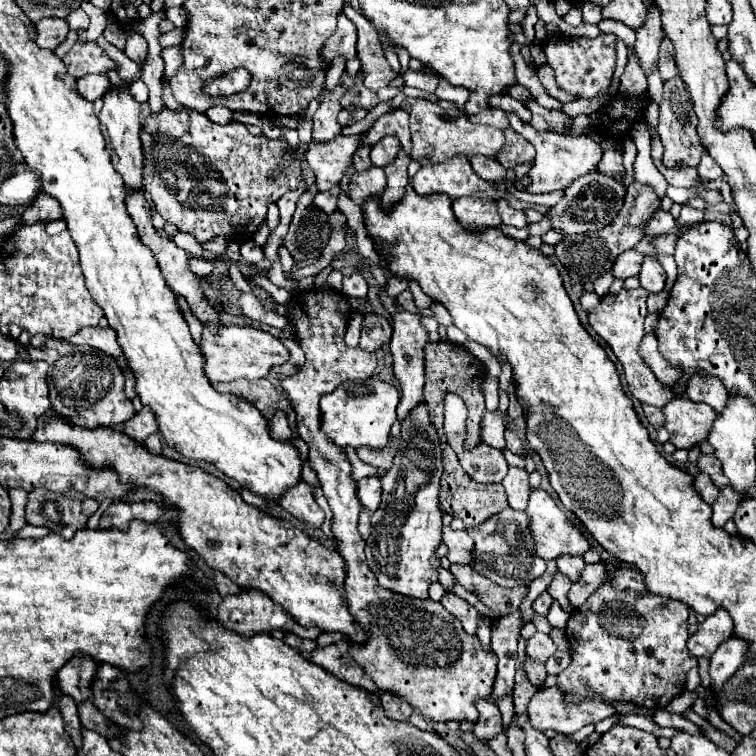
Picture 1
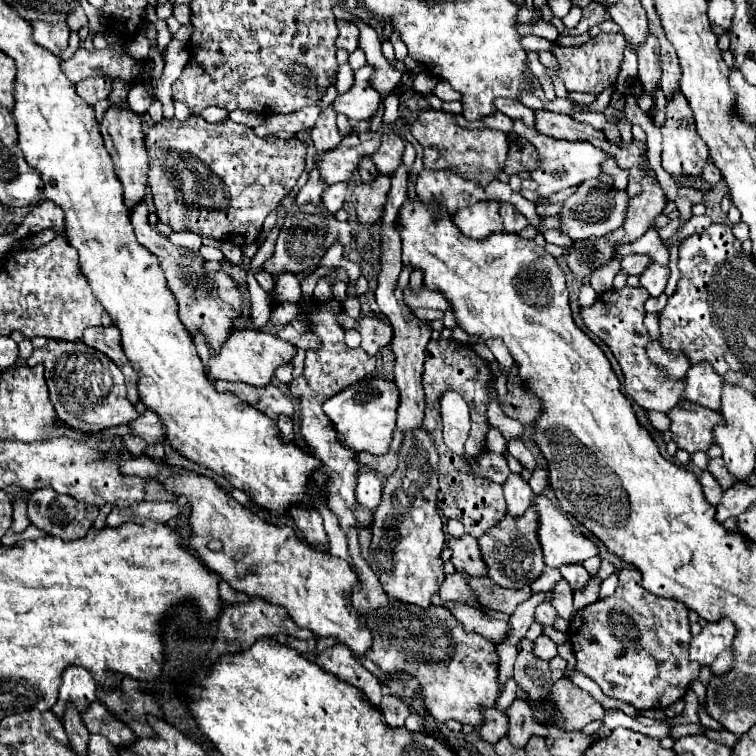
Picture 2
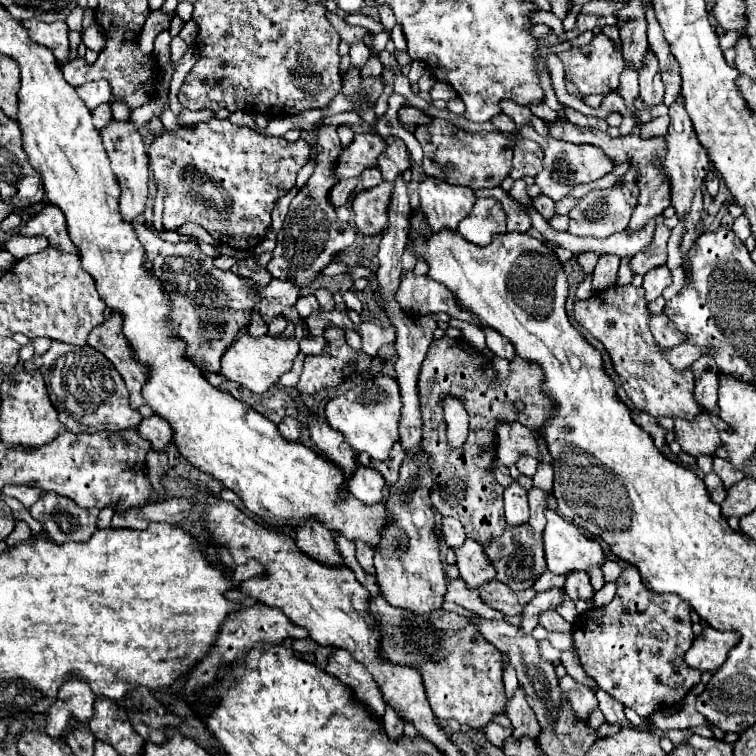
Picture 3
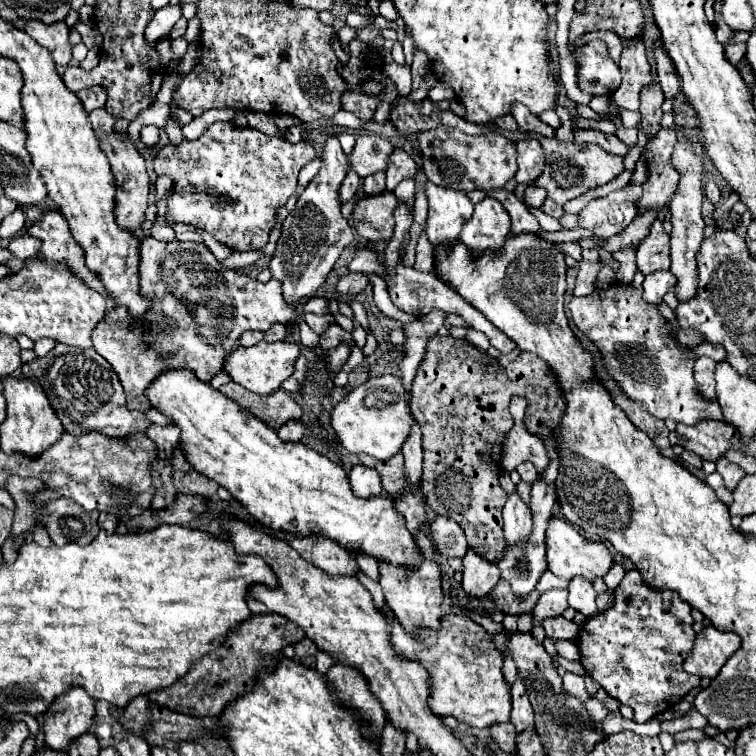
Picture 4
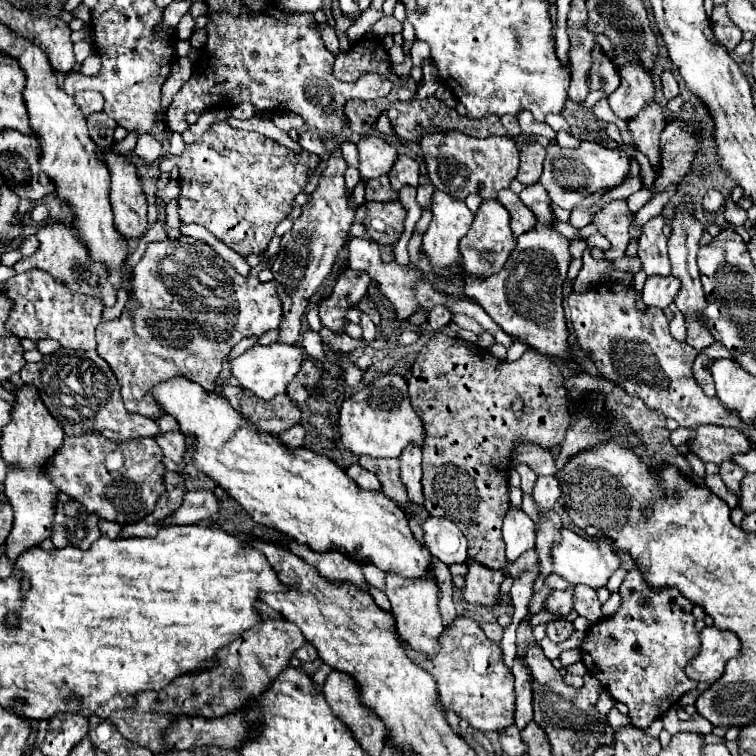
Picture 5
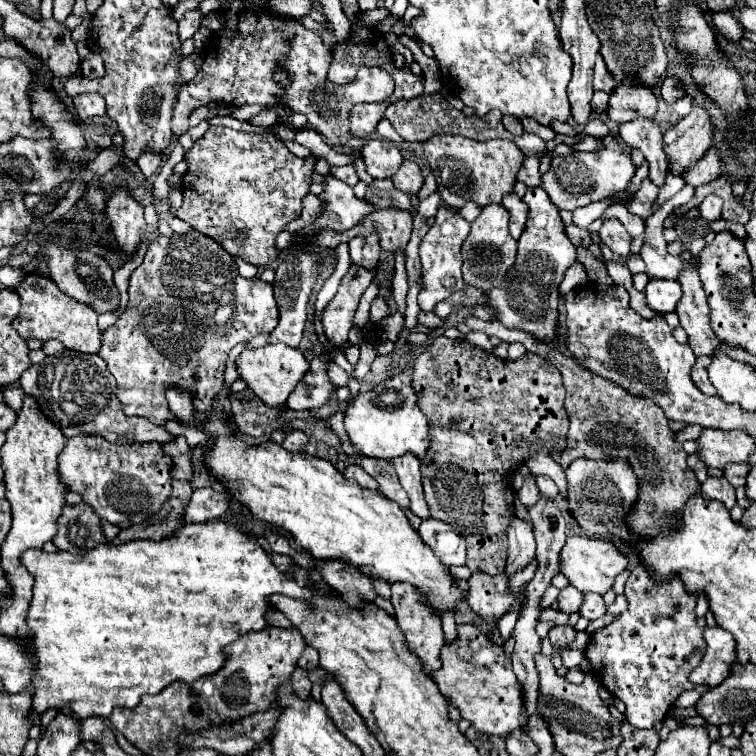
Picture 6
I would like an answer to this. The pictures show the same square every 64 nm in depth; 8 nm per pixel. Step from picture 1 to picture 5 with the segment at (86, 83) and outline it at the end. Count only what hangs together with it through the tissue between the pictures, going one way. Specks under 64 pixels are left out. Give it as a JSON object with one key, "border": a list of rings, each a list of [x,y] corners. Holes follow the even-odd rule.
{"border":[[[80,92],[74,96],[74,100],[84,116],[94,114],[94,112],[102,112],[102,106],[104,106],[104,98],[98,92]]]}

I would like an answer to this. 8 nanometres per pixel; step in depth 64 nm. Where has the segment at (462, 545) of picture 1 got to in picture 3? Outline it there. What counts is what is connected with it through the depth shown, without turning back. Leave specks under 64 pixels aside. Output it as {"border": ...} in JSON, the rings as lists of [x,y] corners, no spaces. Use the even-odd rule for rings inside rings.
{"border":[[[466,540],[464,546],[456,550],[456,556],[458,556],[460,578],[464,580],[466,588],[478,590],[496,578],[496,568],[486,558],[482,548],[472,540]]]}

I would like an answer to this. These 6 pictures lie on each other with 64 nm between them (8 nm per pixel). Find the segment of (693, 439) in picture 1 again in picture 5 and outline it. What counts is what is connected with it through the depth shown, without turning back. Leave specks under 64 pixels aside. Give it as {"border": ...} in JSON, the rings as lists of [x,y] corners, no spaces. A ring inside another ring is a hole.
{"border":[[[698,426],[696,438],[688,444],[690,452],[696,454],[702,462],[722,464],[732,460],[736,454],[746,454],[752,444],[736,428],[716,428],[716,426]]]}

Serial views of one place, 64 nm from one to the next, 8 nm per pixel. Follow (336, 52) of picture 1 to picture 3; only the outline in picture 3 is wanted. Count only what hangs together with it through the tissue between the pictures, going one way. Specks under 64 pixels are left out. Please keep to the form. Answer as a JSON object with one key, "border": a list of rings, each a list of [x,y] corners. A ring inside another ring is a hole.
{"border":[[[334,14],[334,18],[330,18],[330,24],[338,30],[338,34],[342,36],[342,40],[346,40],[348,44],[354,44],[354,42],[362,40],[362,38],[368,34],[368,30],[366,30],[366,28],[350,26],[350,24],[346,24],[338,14]]]}

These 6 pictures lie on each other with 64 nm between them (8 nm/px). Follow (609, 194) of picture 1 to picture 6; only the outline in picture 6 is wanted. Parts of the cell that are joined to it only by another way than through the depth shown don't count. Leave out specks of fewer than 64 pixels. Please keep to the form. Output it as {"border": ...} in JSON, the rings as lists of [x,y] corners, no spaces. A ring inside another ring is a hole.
{"border":[[[606,220],[602,224],[602,228],[598,230],[598,236],[618,254],[626,256],[630,252],[630,242],[632,242],[632,236],[626,232],[626,228],[616,220]]]}

